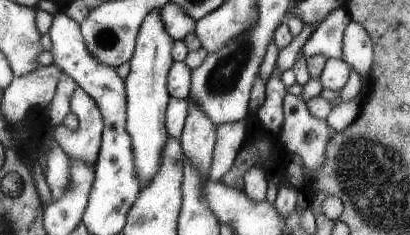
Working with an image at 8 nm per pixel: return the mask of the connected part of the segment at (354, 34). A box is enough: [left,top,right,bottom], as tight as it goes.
[342,20,374,76]

